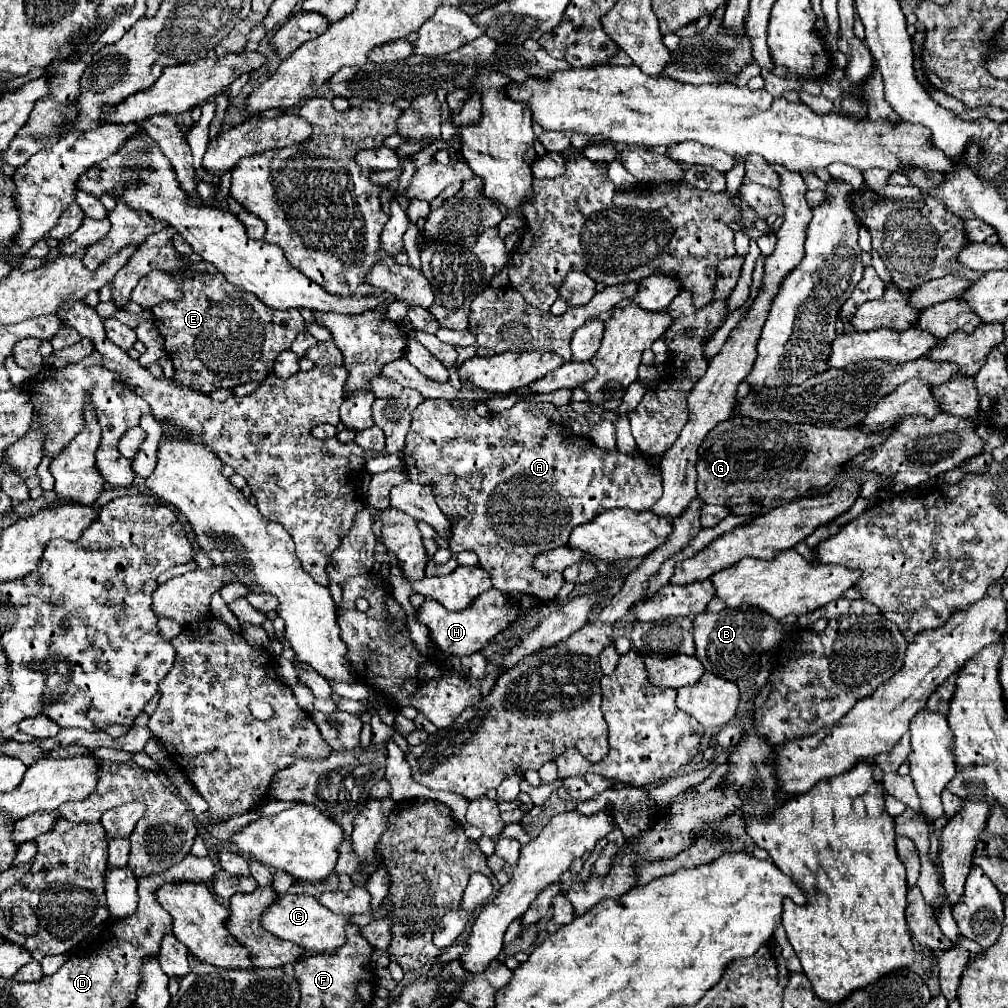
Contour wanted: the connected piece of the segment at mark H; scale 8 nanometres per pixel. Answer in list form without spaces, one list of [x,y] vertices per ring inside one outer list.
[[[490,588],[460,612],[450,612],[436,600],[426,600],[422,608],[418,608],[416,618],[430,630],[430,640],[438,650],[452,656],[466,656],[472,652],[480,652],[488,642],[494,640],[496,634],[500,634],[512,620],[516,620],[518,608],[510,604],[510,598],[506,594]]]

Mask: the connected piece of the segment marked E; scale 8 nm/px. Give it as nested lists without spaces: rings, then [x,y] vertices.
[[[178,270],[170,274],[182,286],[184,298],[178,302],[164,300],[152,308],[152,314],[160,334],[166,340],[164,342],[166,354],[174,362],[174,380],[182,382],[184,386],[192,386],[194,390],[200,392],[212,392],[218,388],[234,388],[250,380],[264,380],[266,376],[270,376],[278,354],[288,350],[294,338],[306,330],[304,318],[296,308],[272,310],[264,302],[260,302],[254,294],[248,294],[246,290],[228,284],[228,280],[220,272],[206,274],[194,270]]]

